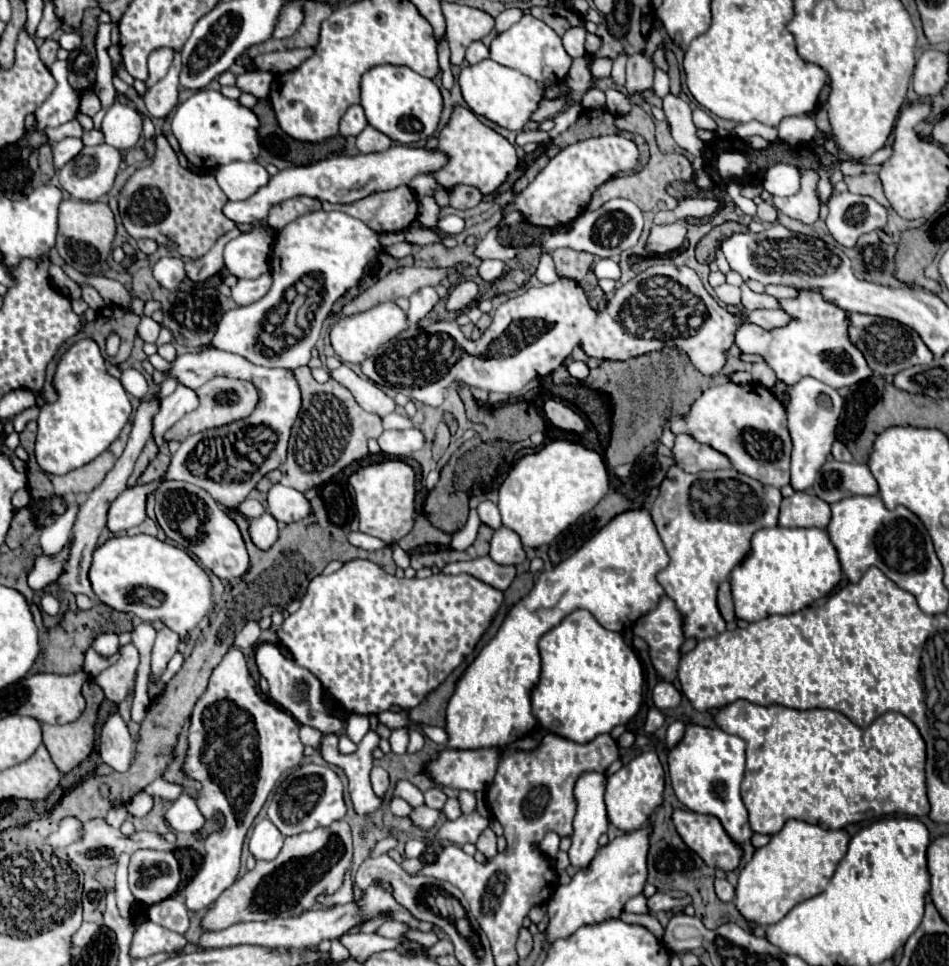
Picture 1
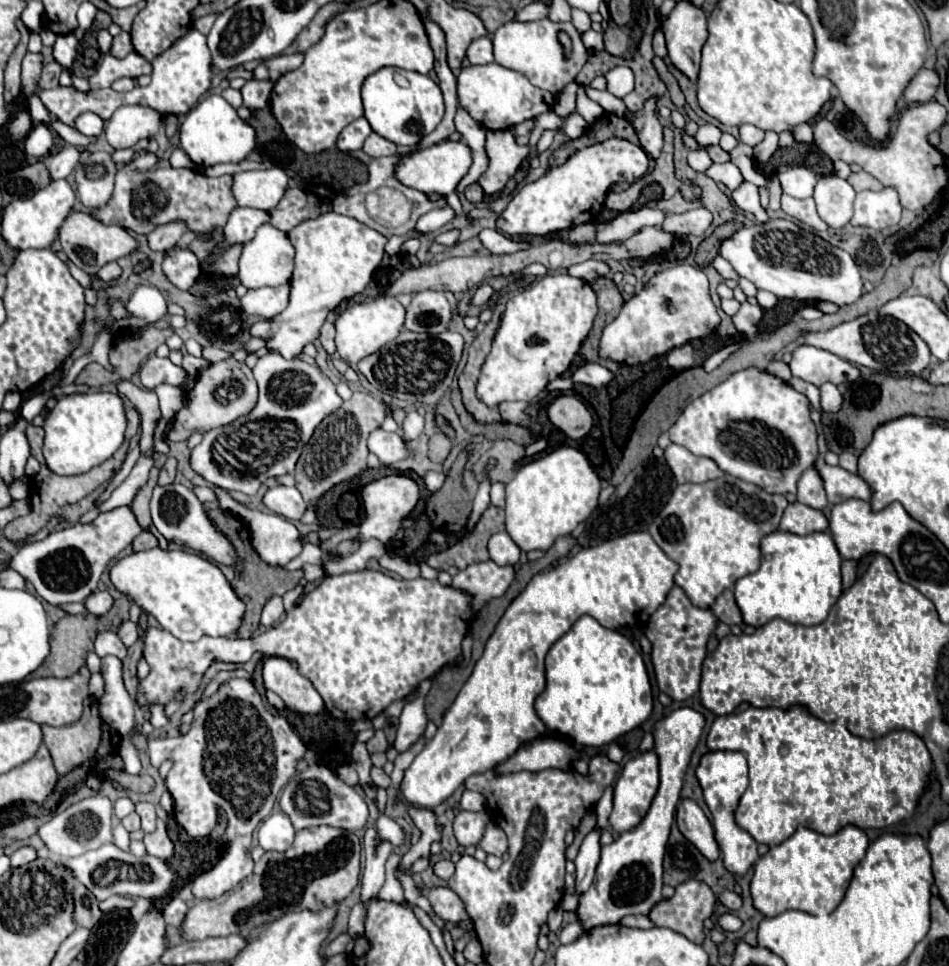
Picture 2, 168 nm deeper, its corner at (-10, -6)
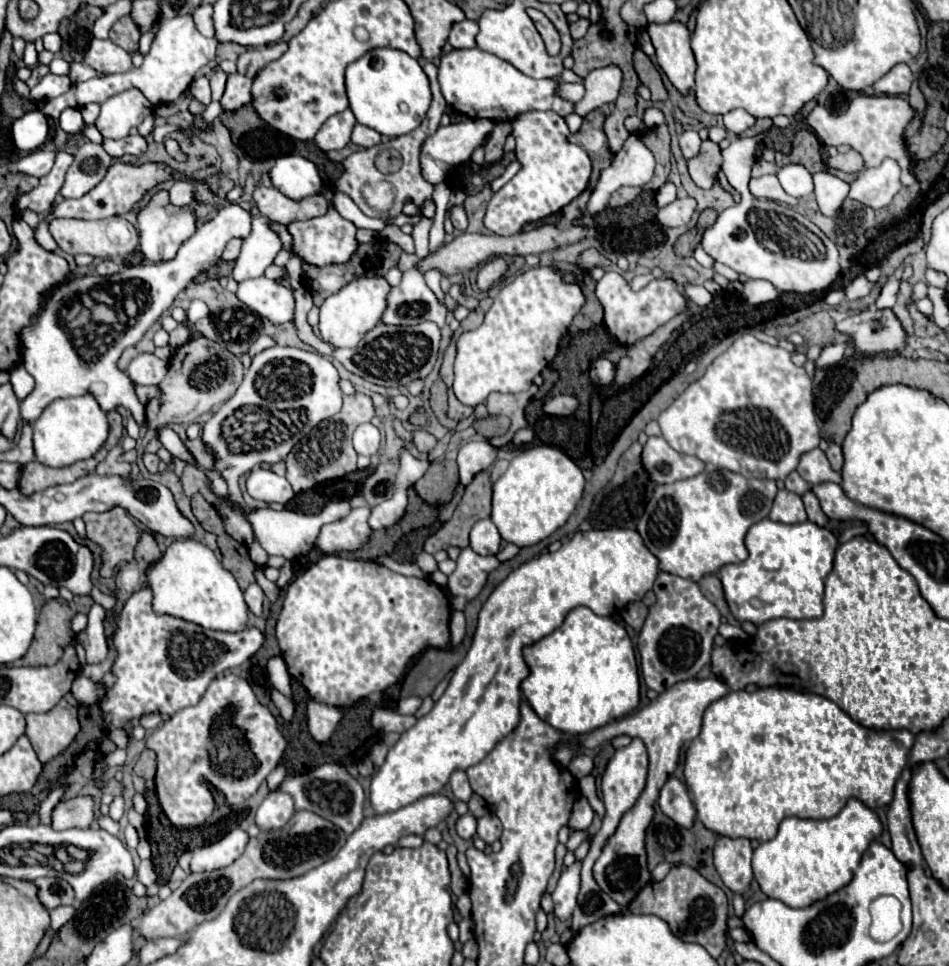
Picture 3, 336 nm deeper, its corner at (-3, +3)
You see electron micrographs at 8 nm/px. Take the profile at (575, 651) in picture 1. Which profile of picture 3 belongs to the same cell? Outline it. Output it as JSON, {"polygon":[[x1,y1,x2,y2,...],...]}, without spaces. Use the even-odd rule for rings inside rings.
{"polygon":[[590,608,570,610,560,628,524,648,524,660,530,674,520,690,532,710,560,732,588,734,639,705,638,666,626,628,612,618,596,616]]}

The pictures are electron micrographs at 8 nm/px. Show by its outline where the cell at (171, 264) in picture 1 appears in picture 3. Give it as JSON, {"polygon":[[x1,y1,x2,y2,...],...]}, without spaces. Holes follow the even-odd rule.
{"polygon":[[156,188,150,194,150,200,146,202,146,206,142,206,136,212,136,220,138,220,136,228,138,228,138,236,140,236,140,250,150,262,172,260,176,256,180,244,196,232,196,216,194,216,194,210,190,208,190,204,172,206,166,188]]}

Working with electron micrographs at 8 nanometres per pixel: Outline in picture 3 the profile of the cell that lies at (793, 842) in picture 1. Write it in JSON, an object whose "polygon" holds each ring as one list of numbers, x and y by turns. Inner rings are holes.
{"polygon":[[852,798,842,812,830,820,786,818,776,838,754,850,752,872,768,898,782,900,790,908,806,908,816,900,840,890,852,880,856,866,870,842,882,834,882,822,864,802]]}

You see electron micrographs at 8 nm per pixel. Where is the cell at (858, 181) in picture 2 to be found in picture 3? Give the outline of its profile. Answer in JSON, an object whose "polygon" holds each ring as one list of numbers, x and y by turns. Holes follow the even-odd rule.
{"polygon":[[848,150,844,154,828,156,822,160,822,164,826,164,832,170,842,170,842,172,860,172,864,168,864,160,856,150]]}

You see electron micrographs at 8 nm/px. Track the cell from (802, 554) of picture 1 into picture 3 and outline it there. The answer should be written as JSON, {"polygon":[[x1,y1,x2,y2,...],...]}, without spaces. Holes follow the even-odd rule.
{"polygon":[[764,518,750,526,746,534,748,558,740,564,726,564,718,570,724,586,724,596,732,616,738,622,764,624,774,618,820,618,824,580,832,570,836,536,828,528,818,528,814,522,782,524]]}

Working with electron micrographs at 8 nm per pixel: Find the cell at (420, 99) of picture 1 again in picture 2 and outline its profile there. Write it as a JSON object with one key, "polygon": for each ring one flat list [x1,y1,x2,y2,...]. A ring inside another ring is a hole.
{"polygon":[[383,67,369,75,361,89,365,119,371,129,395,145,415,147,423,137,427,137,443,119,445,105,439,85,421,73,405,71,397,67]]}

